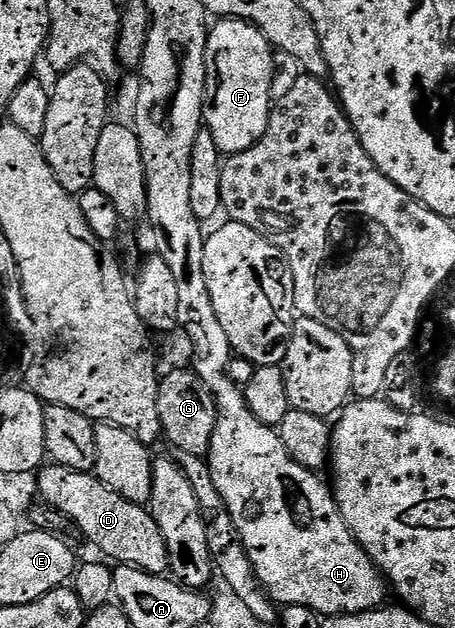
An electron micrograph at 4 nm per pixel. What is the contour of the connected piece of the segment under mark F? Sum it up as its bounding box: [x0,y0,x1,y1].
[203,18,274,154]

